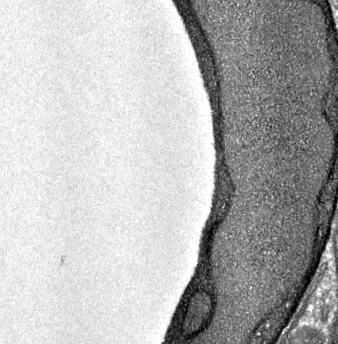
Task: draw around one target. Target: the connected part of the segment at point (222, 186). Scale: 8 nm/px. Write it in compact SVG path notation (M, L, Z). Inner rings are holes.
M218 142L215 147L217 152L216 186L212 210L205 225L204 234L208 230L214 231L215 234L218 226L228 213L233 196L233 184L229 177L228 168L224 163L223 151L221 152Z

